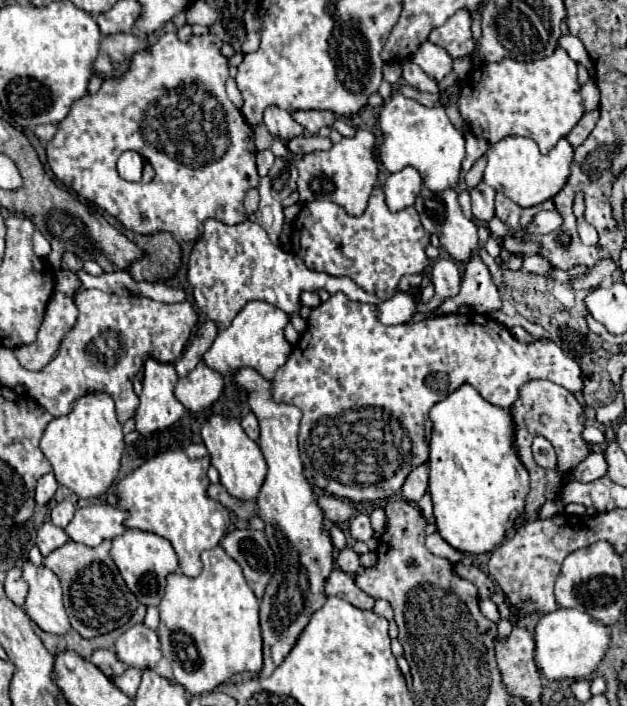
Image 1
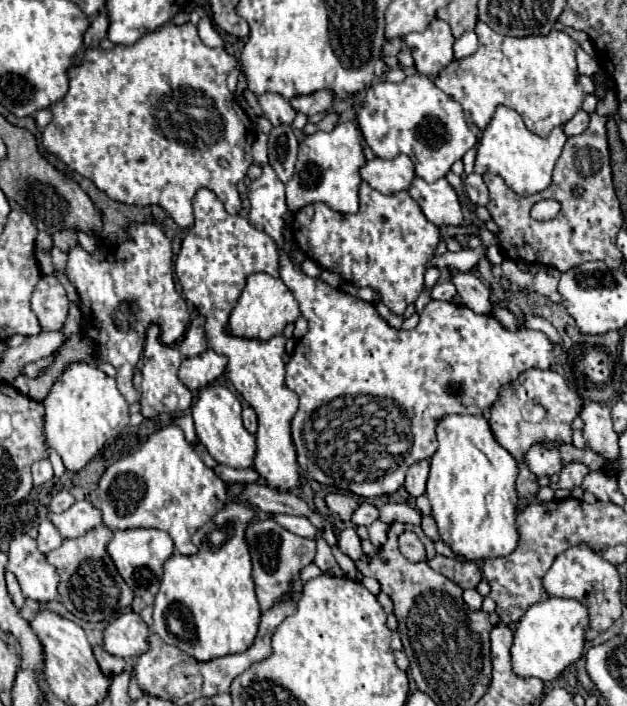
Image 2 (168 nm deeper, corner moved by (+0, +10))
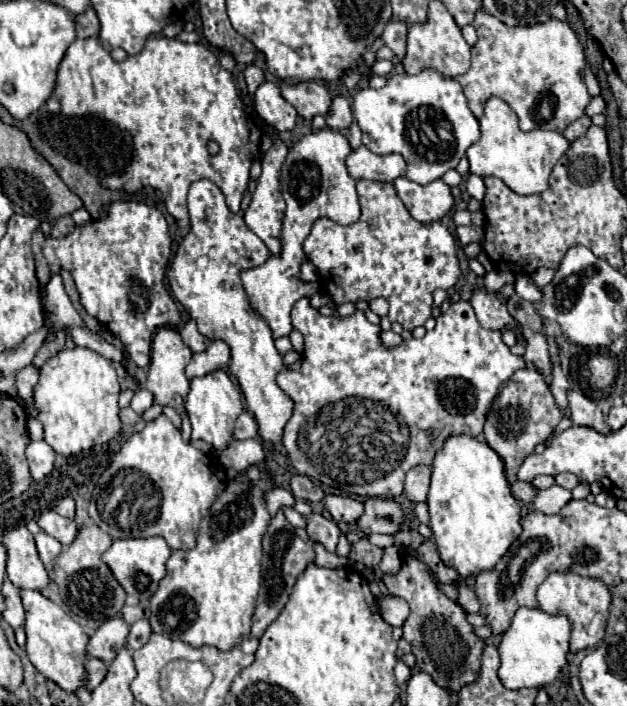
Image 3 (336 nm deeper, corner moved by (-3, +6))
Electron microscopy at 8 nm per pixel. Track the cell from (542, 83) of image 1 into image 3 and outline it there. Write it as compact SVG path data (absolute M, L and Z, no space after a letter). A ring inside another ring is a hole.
M480 10L474 18L474 28L478 34L478 42L472 48L472 66L468 72L454 76L454 80L462 86L464 96L468 100L468 108L476 118L482 118L484 104L490 96L498 96L516 112L520 120L520 128L524 132L532 132L536 128L564 132L568 124L572 124L584 114L584 108L590 102L590 94L584 84L586 58L584 58L582 44L578 42L576 34L566 22L552 18L548 20L548 24L536 24L532 28L512 28L500 24L500 20Z

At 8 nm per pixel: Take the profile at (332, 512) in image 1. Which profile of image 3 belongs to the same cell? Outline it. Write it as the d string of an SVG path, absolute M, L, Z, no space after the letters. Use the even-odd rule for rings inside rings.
M330 494L330 496L324 498L324 506L332 514L334 522L346 522L346 524L356 522L364 512L364 504L350 498L350 496L334 496L334 494Z

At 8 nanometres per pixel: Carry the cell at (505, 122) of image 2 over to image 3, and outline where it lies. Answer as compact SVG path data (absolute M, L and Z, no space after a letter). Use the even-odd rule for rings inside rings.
M490 98L484 106L484 116L480 122L480 140L468 148L466 156L470 160L470 172L476 176L496 176L516 194L540 194L548 188L548 178L556 162L564 156L570 142L560 132L532 130L522 132L518 126L518 116L512 108L500 100Z

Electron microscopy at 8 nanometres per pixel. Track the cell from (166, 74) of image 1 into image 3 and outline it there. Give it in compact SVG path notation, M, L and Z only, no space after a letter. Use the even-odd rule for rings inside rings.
M156 34L156 36L150 36L150 38L146 40L144 50L142 50L140 54L128 56L126 60L116 62L116 60L102 48L102 44L100 44L98 38L76 40L76 42L68 48L64 60L60 62L58 80L56 80L56 88L54 88L54 98L60 102L62 114L64 114L64 116L72 116L72 118L96 116L96 118L102 118L102 120L110 122L112 126L116 126L116 128L120 128L120 130L126 130L126 132L132 136L132 158L130 158L128 164L122 168L122 172L100 176L100 184L102 184L104 188L122 190L122 192L126 192L126 194L140 194L142 188L146 188L146 186L150 186L150 188L154 188L154 190L160 190L160 192L162 192L162 198L164 198L164 204L166 204L168 212L176 218L178 226L190 226L190 216L188 216L188 208L186 208L186 194L188 194L190 184L194 184L194 182L206 178L206 180L214 182L214 184L222 190L228 208L230 208L232 212L240 212L240 202L242 202L242 196L244 196L244 192L246 192L246 188L248 188L248 180L250 180L252 158L254 158L254 154L256 154L256 160L258 160L258 156L260 156L262 130L260 130L260 126L254 128L252 120L250 120L248 114L242 110L242 100L240 100L240 96L238 96L238 90L236 90L236 82L234 82L232 72L224 70L224 68L220 66L220 62L218 62L218 56L216 56L214 52L210 52L204 44L186 44L186 42L180 42L180 40L176 40L176 38L166 38L166 36L162 36L162 34ZM210 140L214 140L214 142L220 146L220 152L218 152L216 156L210 156L210 152L208 152L208 148L206 148L206 144L208 144Z

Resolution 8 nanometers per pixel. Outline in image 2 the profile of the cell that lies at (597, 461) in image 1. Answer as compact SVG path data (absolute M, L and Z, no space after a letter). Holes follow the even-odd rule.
M571 462L567 464L561 474L559 474L559 488L565 488L565 490L573 490L575 486L581 486L585 474L587 474L587 466L583 466L581 462Z

